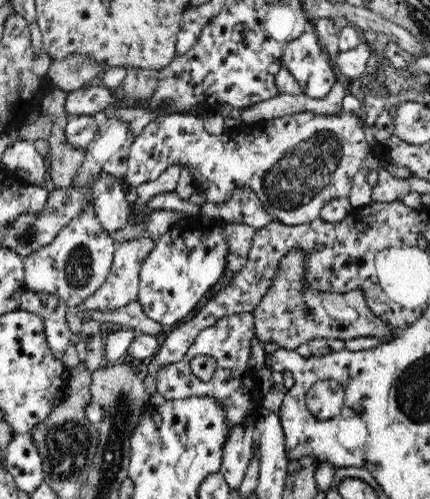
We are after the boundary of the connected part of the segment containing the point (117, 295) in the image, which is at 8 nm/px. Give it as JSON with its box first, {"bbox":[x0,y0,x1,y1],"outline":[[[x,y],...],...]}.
{"bbox":[79,234,155,311],"outline":[[[146,234],[123,242],[114,251],[112,268],[105,283],[79,306],[81,311],[117,310],[137,300],[139,271],[145,258],[155,248]]]}

